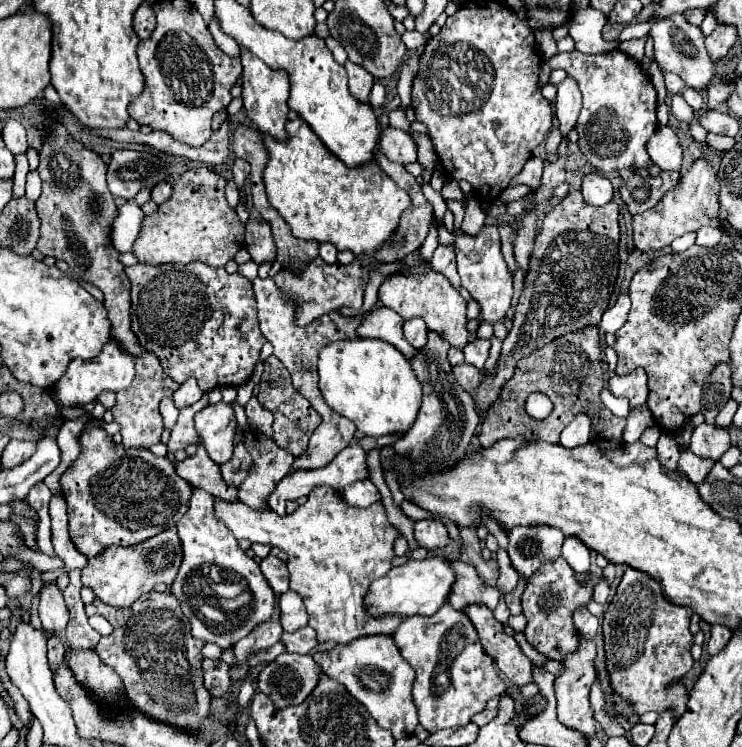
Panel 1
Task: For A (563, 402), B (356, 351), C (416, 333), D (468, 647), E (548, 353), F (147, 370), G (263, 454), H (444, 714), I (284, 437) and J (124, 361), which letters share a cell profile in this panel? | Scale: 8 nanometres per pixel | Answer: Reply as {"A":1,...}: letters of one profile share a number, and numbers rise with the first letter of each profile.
{"A":1,"B":2,"C":3,"D":4,"E":1,"F":5,"G":6,"H":4,"I":7,"J":8}

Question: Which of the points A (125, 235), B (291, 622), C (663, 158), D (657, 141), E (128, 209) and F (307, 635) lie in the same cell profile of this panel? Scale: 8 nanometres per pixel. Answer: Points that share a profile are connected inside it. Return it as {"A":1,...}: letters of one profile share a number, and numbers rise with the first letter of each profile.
{"A":1,"B":2,"C":3,"D":3,"E":1,"F":4}

